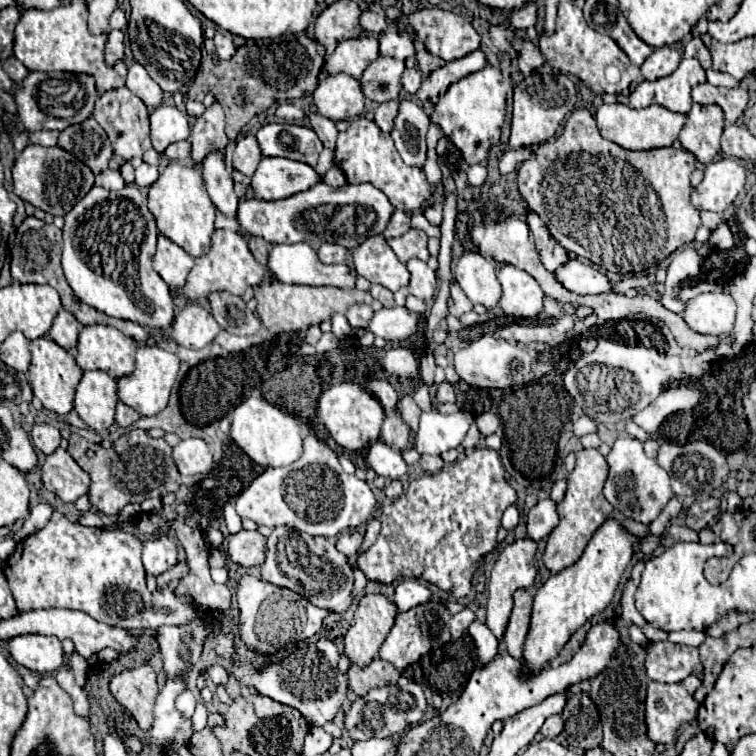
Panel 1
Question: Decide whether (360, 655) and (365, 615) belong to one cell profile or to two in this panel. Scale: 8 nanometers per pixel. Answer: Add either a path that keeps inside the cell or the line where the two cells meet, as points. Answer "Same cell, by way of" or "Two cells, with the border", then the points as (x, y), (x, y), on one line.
Same cell, by way of (365, 635)

